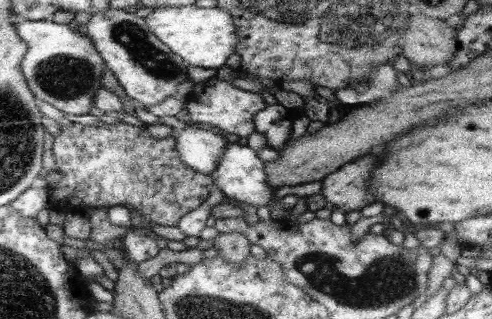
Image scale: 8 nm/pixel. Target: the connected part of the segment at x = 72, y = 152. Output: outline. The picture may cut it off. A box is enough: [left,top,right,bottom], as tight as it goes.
[46,122,215,226]

